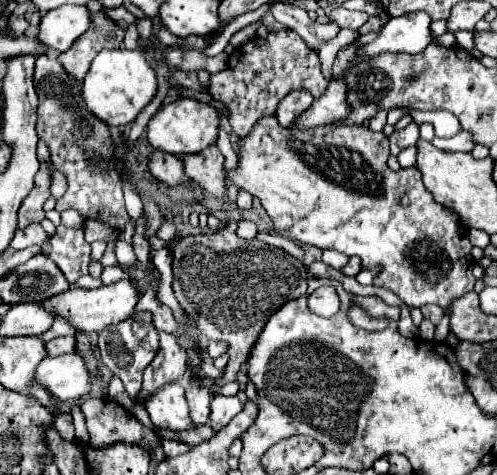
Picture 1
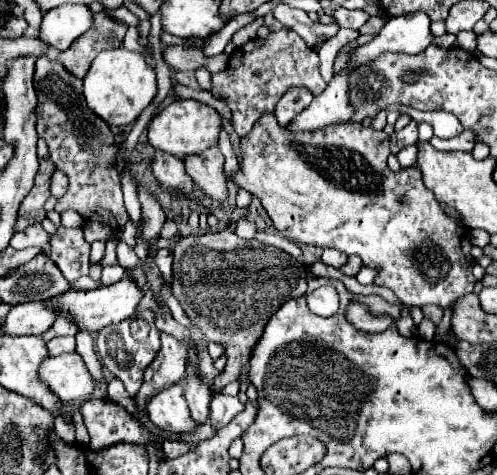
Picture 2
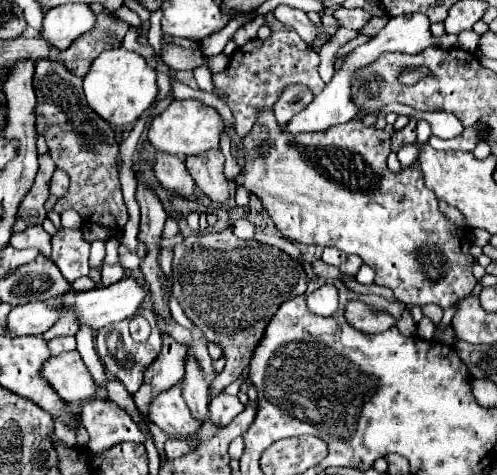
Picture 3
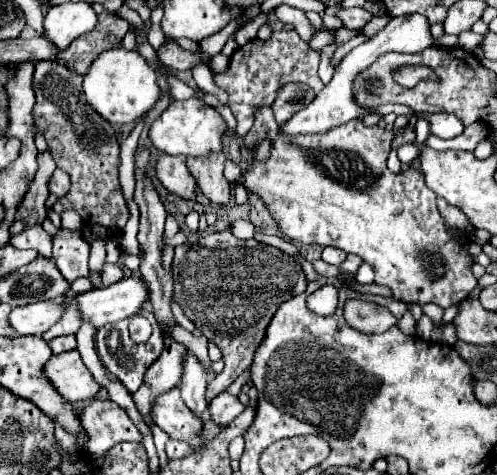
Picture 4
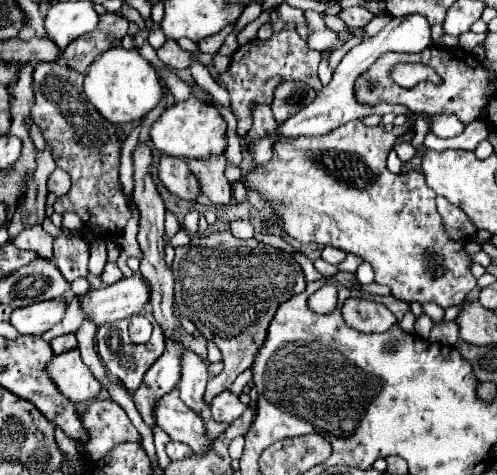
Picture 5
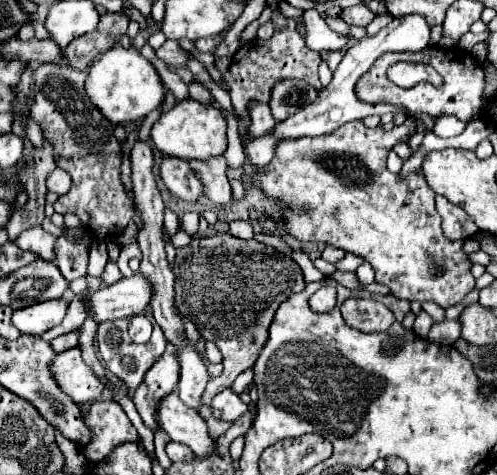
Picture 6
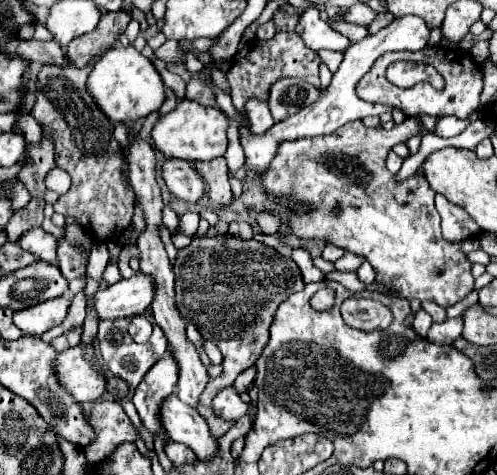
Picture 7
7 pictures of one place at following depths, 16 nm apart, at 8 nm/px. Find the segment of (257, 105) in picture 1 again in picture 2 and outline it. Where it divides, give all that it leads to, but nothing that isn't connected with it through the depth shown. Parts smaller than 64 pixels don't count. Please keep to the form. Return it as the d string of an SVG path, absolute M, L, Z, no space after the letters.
M292 30L270 32L270 36L262 42L262 38L254 38L244 46L236 48L228 60L228 68L212 76L212 96L224 100L232 112L232 128L244 138L256 120L262 114L270 114L276 108L276 100L288 92L292 86L304 86L314 96L318 96L326 82L320 76L320 60L317 51L308 48L300 36Z

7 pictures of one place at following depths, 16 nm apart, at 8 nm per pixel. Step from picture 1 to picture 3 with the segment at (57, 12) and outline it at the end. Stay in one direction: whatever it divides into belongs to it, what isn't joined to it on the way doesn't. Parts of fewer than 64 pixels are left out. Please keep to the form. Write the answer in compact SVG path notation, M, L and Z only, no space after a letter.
M62 4L44 14L40 38L56 50L66 50L78 36L94 26L96 18L88 4Z

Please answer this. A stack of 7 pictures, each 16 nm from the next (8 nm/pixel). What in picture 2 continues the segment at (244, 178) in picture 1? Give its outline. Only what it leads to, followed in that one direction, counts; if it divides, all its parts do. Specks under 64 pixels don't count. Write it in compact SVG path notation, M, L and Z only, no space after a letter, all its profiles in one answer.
M264 114L256 124L254 128L250 130L248 136L240 138L240 168L238 172L234 172L230 176L230 180L238 186L238 188L244 188L248 190L252 196L260 198L264 210L268 212L268 216L272 218L274 222L274 228L290 238L290 240L296 240L300 244L312 244L312 246L320 246L320 248L336 248L340 252L344 252L346 256L360 256L362 258L362 264L366 268L372 268L376 272L376 278L374 278L374 284L376 286L386 286L390 288L406 306L420 306L420 304L438 304L442 308L448 308L450 304L454 304L458 298L462 298L464 294L472 292L474 290L474 284L476 284L476 278L472 274L472 266L474 266L474 258L470 254L470 240L468 240L468 228L466 226L458 226L456 220L452 216L448 216L440 204L432 198L432 192L428 192L428 188L424 188L422 184L422 174L420 170L413 166L405 169L401 169L399 172L393 172L388 170L386 166L386 160L388 160L388 134L386 132L376 132L372 128L366 128L362 124L338 124L338 126L332 126L332 128L320 128L316 132L288 132L286 128L282 128L278 122L276 122L276 116L274 114Z

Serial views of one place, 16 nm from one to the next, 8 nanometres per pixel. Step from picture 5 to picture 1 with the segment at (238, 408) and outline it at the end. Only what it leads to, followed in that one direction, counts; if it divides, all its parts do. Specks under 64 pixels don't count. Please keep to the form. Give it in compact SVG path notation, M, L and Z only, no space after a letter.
M214 396L210 404L210 428L218 432L224 428L242 408L242 402L236 396Z

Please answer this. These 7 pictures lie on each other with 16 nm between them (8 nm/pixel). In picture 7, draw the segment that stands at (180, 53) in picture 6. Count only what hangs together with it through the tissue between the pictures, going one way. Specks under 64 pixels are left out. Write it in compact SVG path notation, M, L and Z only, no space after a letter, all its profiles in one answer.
M167 40L155 51L155 56L167 64L184 64L184 52L179 51L179 42Z

